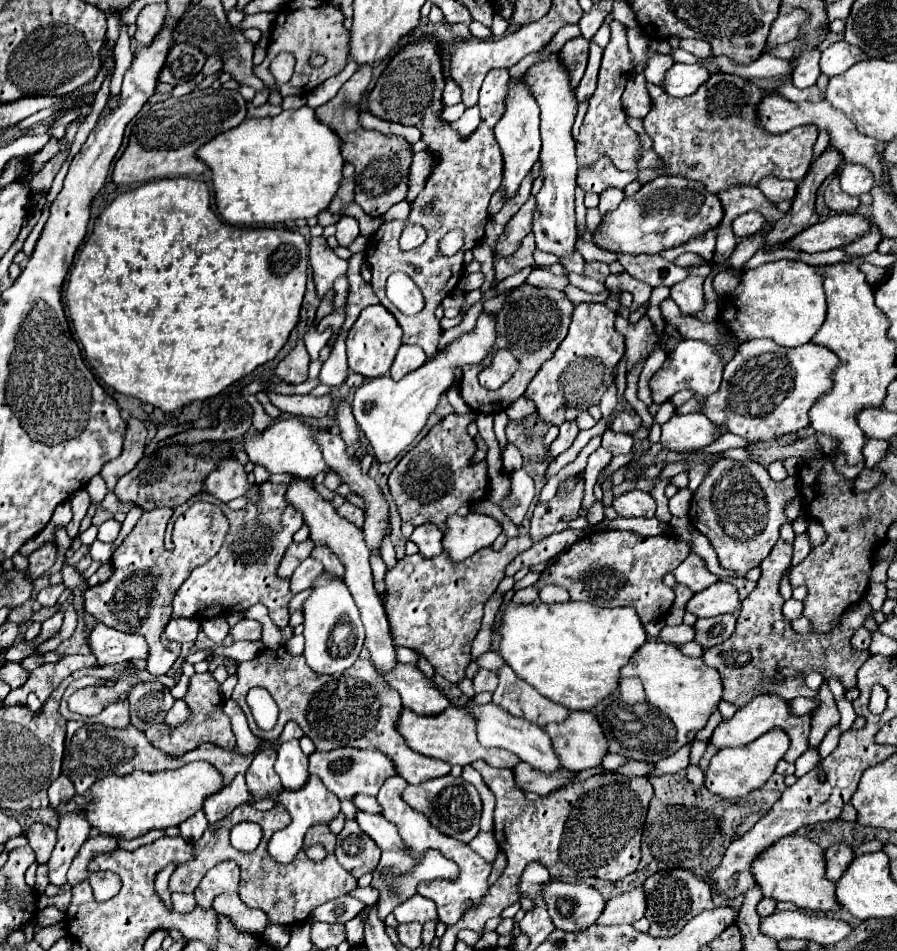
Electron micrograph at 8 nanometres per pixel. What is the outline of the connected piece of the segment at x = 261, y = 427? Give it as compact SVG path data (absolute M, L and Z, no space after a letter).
M248 396L246 398L250 404L252 404L253 408L253 417L252 417L252 425L256 432L263 432L268 426L271 425L273 418L266 414L264 408L262 408L262 404L254 398L254 396Z

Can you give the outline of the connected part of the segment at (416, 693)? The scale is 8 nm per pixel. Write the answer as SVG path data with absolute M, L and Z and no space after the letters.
M398 664L398 668L394 668L390 674L382 674L382 678L400 692L404 708L420 716L438 716L444 712L444 708L450 706L436 684L414 666Z

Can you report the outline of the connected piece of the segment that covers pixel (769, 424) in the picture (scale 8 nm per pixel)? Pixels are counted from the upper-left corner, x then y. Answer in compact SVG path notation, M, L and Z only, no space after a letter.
M748 340L748 342L740 344L736 356L724 368L722 384L720 384L718 392L708 396L702 412L712 422L726 424L732 434L744 438L750 444L752 442L774 442L774 440L782 438L784 434L798 432L810 424L808 410L812 408L812 404L816 404L816 400L820 400L822 396L826 396L830 392L832 374L838 364L840 364L840 360L832 350L818 346L814 342L802 344L798 348L782 348L782 346L774 344L772 340Z

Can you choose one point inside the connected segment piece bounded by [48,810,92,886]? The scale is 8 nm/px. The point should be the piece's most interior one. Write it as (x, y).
(74, 828)

